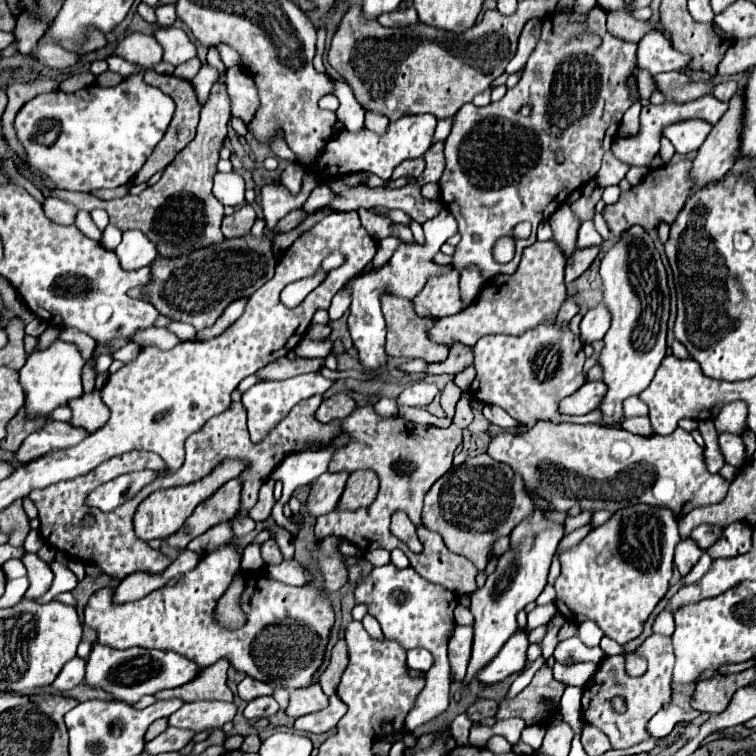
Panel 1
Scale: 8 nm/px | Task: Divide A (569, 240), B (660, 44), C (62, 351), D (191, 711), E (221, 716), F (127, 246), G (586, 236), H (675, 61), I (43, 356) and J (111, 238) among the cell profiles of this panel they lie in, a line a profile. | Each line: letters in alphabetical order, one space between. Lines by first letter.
A
B H
C I
D E
F
G
J

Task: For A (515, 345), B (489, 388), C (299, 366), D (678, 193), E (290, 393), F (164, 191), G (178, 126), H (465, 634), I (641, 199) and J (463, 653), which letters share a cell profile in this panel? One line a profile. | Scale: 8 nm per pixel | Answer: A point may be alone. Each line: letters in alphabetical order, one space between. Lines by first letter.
A B
C
D I
E
F
G
H J

